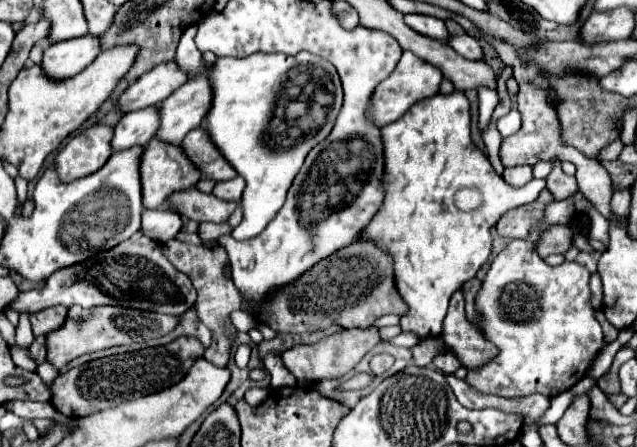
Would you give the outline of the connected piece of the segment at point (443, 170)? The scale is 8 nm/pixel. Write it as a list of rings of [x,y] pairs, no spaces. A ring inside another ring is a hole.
[[[455,90],[449,96],[437,94],[429,100],[423,100],[421,104],[415,104],[401,120],[387,124],[381,130],[385,158],[381,190],[385,198],[377,214],[371,218],[371,222],[361,230],[359,240],[371,240],[373,244],[377,244],[377,248],[381,248],[393,258],[393,280],[401,298],[409,306],[407,314],[401,316],[399,324],[403,332],[413,332],[419,338],[441,334],[449,298],[455,290],[459,290],[465,284],[465,280],[471,280],[475,272],[487,262],[487,256],[491,252],[489,230],[497,224],[497,220],[507,210],[533,202],[545,188],[543,178],[535,178],[533,182],[525,184],[525,188],[509,188],[491,166],[485,152],[475,148],[469,134],[469,124],[469,100],[463,92]],[[459,188],[477,188],[481,192],[483,202],[477,212],[461,212],[455,206],[453,194]]]

